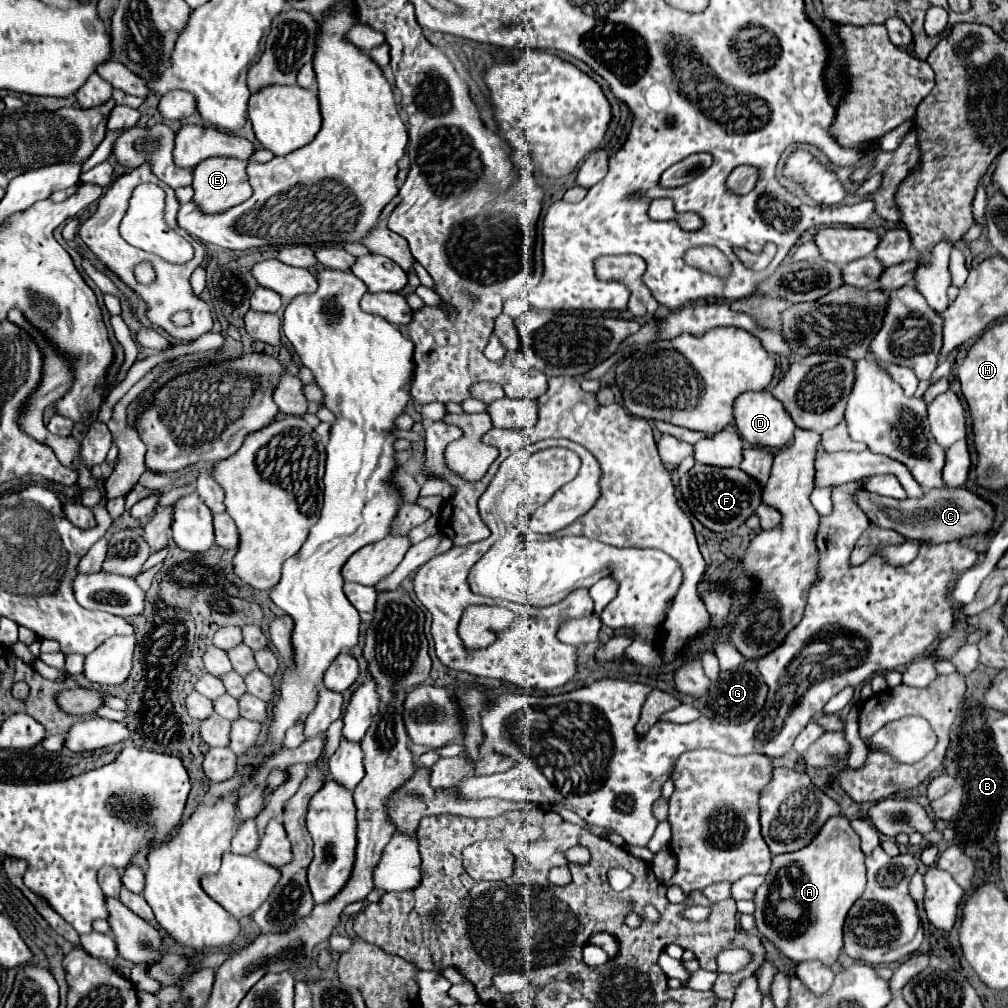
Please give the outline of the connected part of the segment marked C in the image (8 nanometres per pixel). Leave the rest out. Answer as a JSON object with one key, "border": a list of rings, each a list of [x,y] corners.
{"border":[[[934,487],[924,489],[922,497],[918,499],[892,499],[892,497],[880,497],[872,495],[868,491],[858,493],[858,505],[868,515],[868,519],[882,527],[892,529],[904,535],[906,539],[920,541],[920,543],[948,543],[950,539],[970,539],[974,535],[986,535],[992,529],[994,523],[994,505],[972,493],[970,489],[962,487]]]}

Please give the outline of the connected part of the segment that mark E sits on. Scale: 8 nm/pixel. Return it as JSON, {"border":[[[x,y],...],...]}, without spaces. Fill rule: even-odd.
{"border":[[[210,157],[194,169],[194,201],[206,213],[226,211],[252,195],[246,175],[248,161]]]}

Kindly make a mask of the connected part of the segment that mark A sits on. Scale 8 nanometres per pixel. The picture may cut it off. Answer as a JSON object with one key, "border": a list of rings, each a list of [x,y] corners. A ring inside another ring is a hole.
{"border":[[[844,815],[830,817],[802,851],[774,855],[766,881],[754,893],[756,927],[788,959],[820,959],[832,965],[842,951],[842,925],[848,909],[866,889],[866,867],[858,835]]]}

